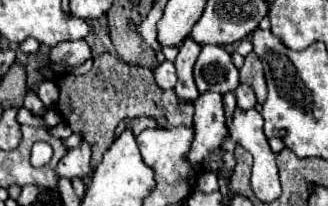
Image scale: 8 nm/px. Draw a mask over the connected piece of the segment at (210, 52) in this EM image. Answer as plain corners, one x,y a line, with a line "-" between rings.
204,45
194,65
194,81
198,91
218,91
220,95
238,87
238,69
230,53
222,45

